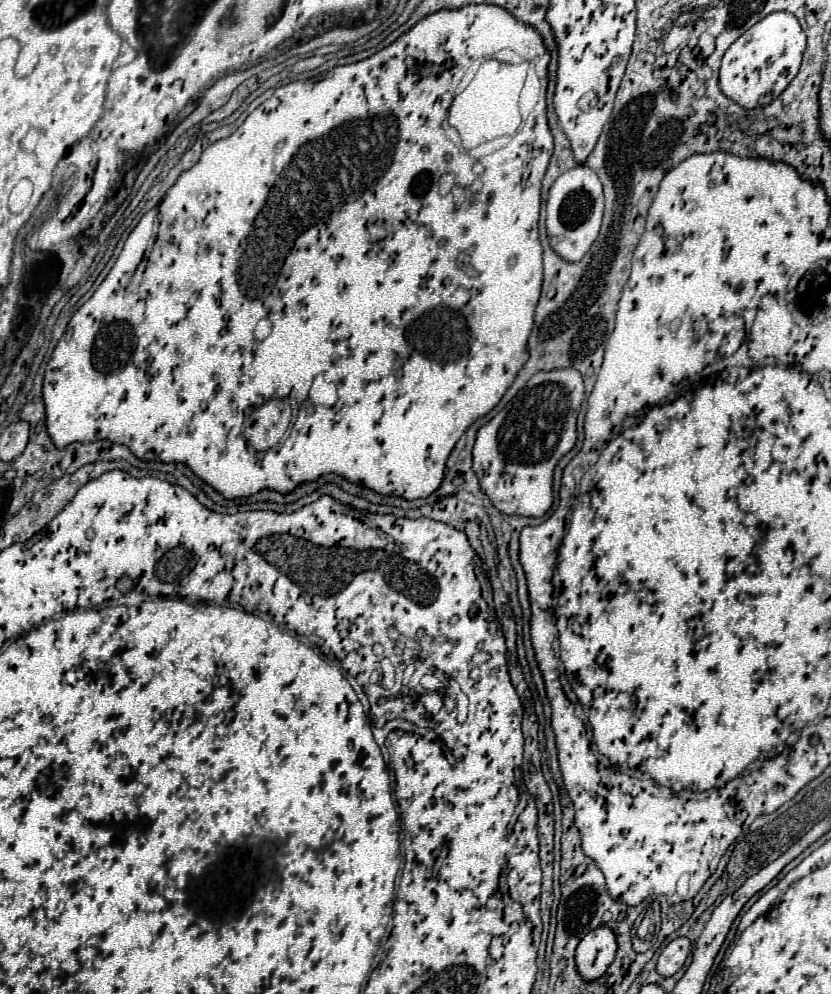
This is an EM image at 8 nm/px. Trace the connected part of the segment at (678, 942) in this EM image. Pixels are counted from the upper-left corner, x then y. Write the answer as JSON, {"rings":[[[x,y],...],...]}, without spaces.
{"rings":[[[676,937],[676,939],[672,939],[672,941],[662,949],[662,953],[660,953],[660,957],[658,957],[658,965],[656,965],[658,973],[664,975],[664,977],[674,975],[674,973],[684,965],[688,953],[690,953],[690,941],[688,941],[686,937]]]}

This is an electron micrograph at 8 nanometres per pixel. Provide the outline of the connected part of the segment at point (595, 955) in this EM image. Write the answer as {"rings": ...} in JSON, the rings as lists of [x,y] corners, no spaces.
{"rings":[[[608,925],[586,933],[576,949],[576,969],[580,977],[602,977],[616,957],[616,947],[616,933]]]}

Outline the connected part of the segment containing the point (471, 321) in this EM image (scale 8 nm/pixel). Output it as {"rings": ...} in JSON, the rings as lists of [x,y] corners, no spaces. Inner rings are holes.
{"rings":[[[480,3],[480,5],[466,5],[466,7],[462,7],[462,9],[440,9],[438,13],[430,13],[430,15],[426,15],[424,19],[420,19],[410,31],[406,31],[406,33],[400,35],[394,43],[390,43],[390,45],[384,47],[382,51],[370,55],[368,59],[362,59],[362,61],[352,63],[352,65],[332,67],[330,71],[318,75],[318,79],[314,77],[312,81],[310,81],[310,79],[306,79],[306,81],[294,81],[294,83],[288,83],[288,85],[278,87],[278,89],[274,91],[274,95],[272,95],[268,101],[264,101],[260,107],[256,107],[256,109],[246,117],[246,121],[244,121],[230,137],[220,139],[220,141],[208,145],[208,147],[202,151],[200,161],[198,161],[194,167],[190,167],[188,171],[184,171],[184,173],[176,179],[176,183],[168,189],[168,197],[164,195],[162,203],[158,205],[158,211],[154,211],[154,213],[148,211],[148,213],[140,219],[140,223],[136,225],[136,229],[128,235],[128,239],[126,239],[126,243],[124,243],[124,249],[122,249],[120,257],[116,259],[114,267],[110,269],[108,277],[106,277],[104,283],[96,289],[96,293],[90,297],[90,301],[86,301],[86,303],[74,313],[74,317],[72,317],[70,323],[68,323],[65,335],[63,335],[58,345],[56,345],[56,349],[54,349],[54,353],[52,353],[52,359],[50,359],[48,365],[46,365],[46,375],[44,375],[42,389],[42,399],[44,405],[46,405],[46,429],[48,429],[48,435],[52,437],[52,443],[54,443],[58,449],[64,449],[64,447],[68,447],[68,445],[74,443],[74,441],[86,443],[86,441],[96,441],[96,439],[108,439],[108,441],[114,441],[114,443],[118,443],[118,445],[120,445],[120,443],[126,445],[130,451],[134,451],[134,455],[136,455],[138,459],[144,459],[144,461],[162,461],[162,463],[180,463],[180,461],[182,461],[182,463],[188,465],[202,481],[206,481],[210,487],[214,487],[214,489],[216,489],[218,493],[222,493],[226,499],[250,497],[250,495],[254,495],[254,493],[258,493],[258,491],[262,491],[262,489],[272,489],[272,491],[278,491],[278,493],[286,495],[286,493],[292,493],[298,485],[316,481],[318,477],[328,475],[328,473],[336,473],[336,475],[340,475],[340,477],[344,477],[344,479],[348,479],[348,481],[352,481],[352,483],[362,483],[364,487],[368,487],[368,489],[372,489],[372,491],[376,491],[376,493],[380,493],[380,495],[398,495],[398,497],[402,497],[402,499],[424,499],[424,497],[432,495],[432,493],[442,485],[442,481],[444,481],[446,461],[448,461],[448,457],[450,457],[450,453],[452,453],[456,441],[462,437],[462,433],[464,433],[476,419],[484,417],[486,413],[490,413],[490,411],[500,403],[502,395],[504,395],[506,389],[512,385],[514,377],[518,375],[518,371],[522,369],[522,365],[526,363],[526,357],[528,357],[528,337],[530,337],[530,331],[532,331],[532,327],[534,327],[534,309],[536,309],[536,303],[538,303],[538,299],[540,299],[540,289],[542,289],[542,245],[540,245],[540,237],[538,237],[540,183],[542,183],[542,177],[544,177],[544,173],[546,173],[546,169],[548,169],[548,163],[550,163],[550,157],[552,157],[552,151],[554,151],[552,133],[550,133],[550,127],[548,127],[548,121],[546,121],[546,85],[548,85],[550,53],[548,53],[548,49],[546,49],[546,45],[544,45],[544,41],[542,41],[542,35],[540,35],[538,31],[536,31],[536,35],[534,35],[534,31],[536,31],[536,29],[534,29],[532,25],[526,25],[526,23],[514,19],[506,9],[502,9],[502,7],[498,7],[498,5]],[[504,47],[506,47],[506,49],[512,49],[514,53],[522,55],[524,59],[528,59],[528,61],[532,61],[532,63],[536,65],[536,73],[538,73],[538,77],[540,77],[540,81],[542,81],[540,101],[538,101],[538,105],[534,107],[534,111],[530,113],[530,117],[524,121],[522,129],[520,129],[518,133],[510,136],[511,141],[503,141],[503,137],[502,139],[492,139],[492,141],[480,143],[478,147],[474,147],[474,149],[470,149],[470,151],[464,151],[462,145],[456,146],[456,137],[453,137],[456,129],[448,125],[450,101],[452,101],[452,97],[456,97],[458,93],[462,93],[462,91],[472,83],[472,79],[476,77],[480,65],[484,63],[484,61],[480,63],[476,61],[476,59],[478,59],[478,57],[490,57],[490,53],[496,53],[496,51],[500,51],[500,49],[504,49]],[[416,55],[438,57],[438,59],[428,59],[428,61],[424,61],[424,63],[436,65],[436,67],[440,67],[440,69],[444,69],[444,71],[436,73],[436,69],[434,69],[434,71],[430,71],[428,75],[422,75],[422,71],[420,71],[422,67],[418,65],[420,59],[418,59]],[[298,149],[314,149],[314,153],[336,173],[336,175],[334,175],[334,193],[338,193],[340,199],[336,199],[336,209],[334,209],[334,211],[326,209],[326,207],[330,207],[330,199],[332,199],[332,197],[330,197],[330,195],[322,197],[322,191],[320,191],[320,189],[302,189],[302,193],[270,193],[270,189],[274,189],[274,181],[278,181],[278,177],[282,177],[282,169],[286,169],[286,165],[290,165],[290,169],[294,169],[294,159],[296,159]],[[477,161],[482,161],[482,165],[484,165],[484,170],[481,167],[479,168],[480,170],[477,170],[480,171],[481,175],[479,181],[474,180],[476,179],[476,175],[472,173],[472,165]],[[446,173],[450,173],[450,175],[454,177],[454,183],[452,183],[452,185],[460,185],[460,187],[464,187],[464,189],[468,191],[468,197],[472,195],[470,201],[464,201],[462,205],[456,205],[456,203],[452,201],[452,195],[450,195],[450,193],[446,193],[446,195],[440,193],[440,177],[446,175]],[[506,253],[522,253],[524,259],[522,259],[522,261],[518,261],[518,259],[512,261],[512,259],[510,259],[510,265],[506,265],[506,263],[496,265],[496,263],[494,263],[492,269],[474,269],[474,265],[478,265],[478,257],[486,257],[486,261],[498,261],[498,257],[506,257]],[[320,373],[326,375],[328,381],[336,383],[336,387],[338,387],[338,401],[336,401],[332,407],[322,407],[322,411],[312,411],[312,405],[308,403],[308,389],[310,389],[310,385],[312,385],[312,379],[314,379],[316,375],[320,375]],[[274,397],[278,397],[278,399],[294,397],[294,399],[298,401],[298,405],[300,405],[300,413],[298,413],[298,419],[296,419],[296,423],[294,423],[294,429],[290,429],[290,439],[286,439],[286,441],[281,443],[277,448],[265,451],[261,455],[261,452],[252,449],[252,447],[248,447],[248,443],[246,443],[246,439],[244,439],[244,435],[242,435],[242,429],[244,429],[244,421],[246,421],[246,417],[252,413],[252,409],[256,409],[258,405],[262,405],[264,401],[274,399]]]}

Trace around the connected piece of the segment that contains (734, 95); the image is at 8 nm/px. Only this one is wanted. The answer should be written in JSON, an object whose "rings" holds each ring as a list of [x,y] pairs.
{"rings":[[[776,11],[760,19],[746,33],[742,33],[724,53],[720,67],[722,93],[746,109],[756,109],[772,103],[798,73],[806,35],[792,13]]]}

